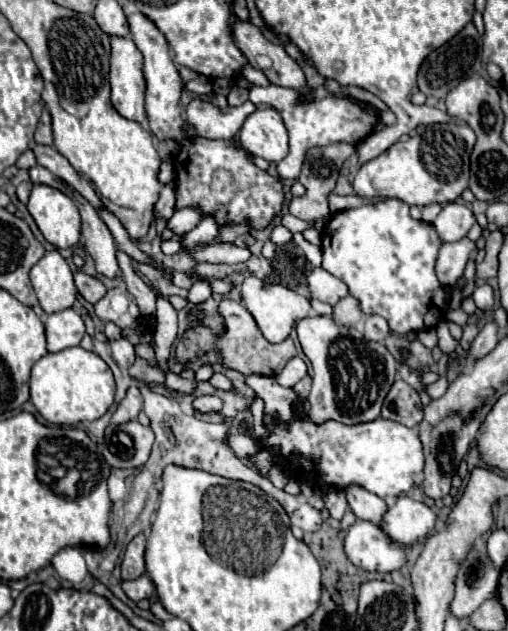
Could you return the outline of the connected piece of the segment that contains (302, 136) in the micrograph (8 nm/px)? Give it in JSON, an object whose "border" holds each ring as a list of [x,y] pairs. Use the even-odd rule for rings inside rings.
{"border":[[[248,85],[250,89],[250,101],[252,103],[266,103],[274,105],[278,113],[284,119],[284,125],[290,135],[290,153],[276,165],[276,171],[280,179],[298,179],[302,171],[302,163],[306,159],[306,151],[312,147],[328,147],[332,143],[350,143],[358,145],[362,143],[376,127],[380,113],[372,109],[368,103],[360,103],[346,95],[328,95],[324,99],[312,99],[312,101],[300,101],[298,91],[280,87],[280,85],[268,85],[268,87],[256,87]]]}

